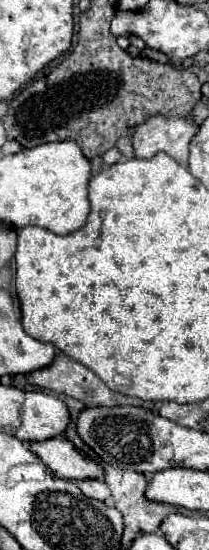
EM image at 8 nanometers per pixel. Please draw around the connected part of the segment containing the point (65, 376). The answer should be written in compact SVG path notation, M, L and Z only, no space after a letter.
M59 354L55 358L55 362L47 368L41 368L37 372L31 372L29 374L29 382L35 384L35 386L41 386L45 390L51 390L51 392L57 392L57 394L67 394L67 396L73 396L81 402L85 402L85 406L141 406L141 408L147 408L147 410L153 410L155 408L155 402L145 402L141 398L135 398L135 396L123 396L123 394L117 394L113 390L109 390L87 366L83 366L81 362L65 356L65 354Z

